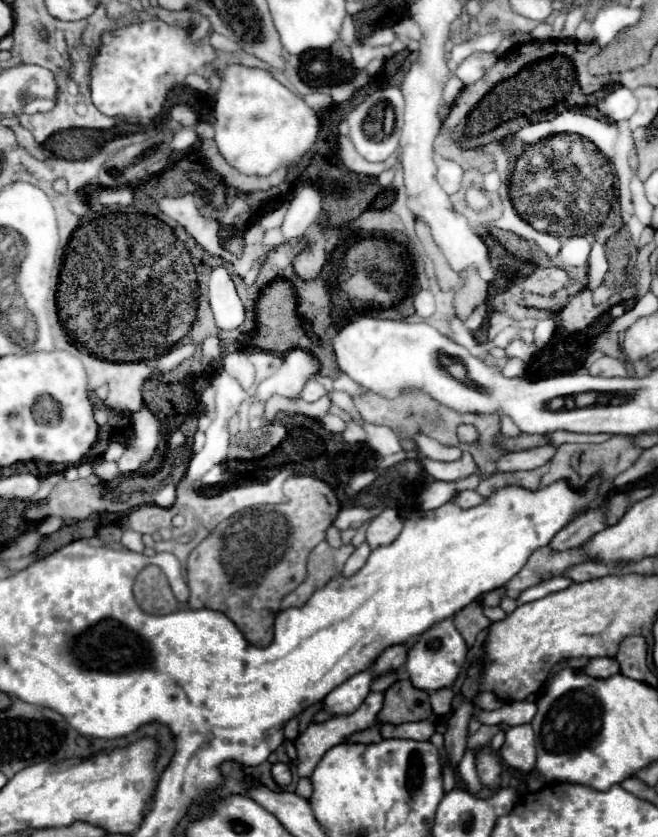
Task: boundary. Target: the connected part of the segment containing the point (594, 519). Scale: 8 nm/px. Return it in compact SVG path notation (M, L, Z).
M607 499L601 509L587 511L579 517L575 517L569 525L565 525L553 539L551 539L551 549L561 551L561 549L571 549L579 547L585 541L589 541L593 535L603 531L607 527Z

